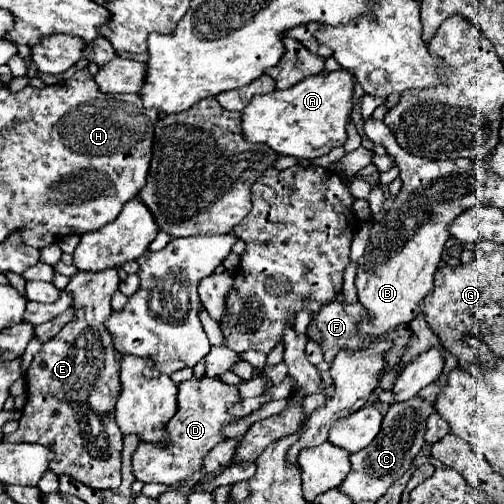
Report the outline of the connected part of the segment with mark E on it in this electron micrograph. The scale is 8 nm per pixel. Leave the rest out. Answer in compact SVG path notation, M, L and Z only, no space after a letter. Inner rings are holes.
M107 269L107 271L101 271L101 273L77 273L71 277L71 281L67 283L65 291L67 295L73 297L73 309L75 309L75 317L61 329L61 333L57 335L61 341L47 341L41 351L35 355L27 375L25 375L25 381L27 381L27 403L23 407L23 415L19 419L19 429L11 435L5 435L3 441L7 443L39 443L39 445L45 445L49 449L53 449L55 453L55 459L51 459L51 471L55 471L57 475L69 475L77 481L81 481L83 485L91 487L91 489L115 489L119 483L121 483L121 447L123 447L123 435L119 431L119 427L115 425L115 401L119 397L119 361L121 361L121 353L113 347L113 341L111 341L111 335L107 333L103 321L111 315L111 297L113 293L117 291L119 287L119 277L117 277L117 269Z

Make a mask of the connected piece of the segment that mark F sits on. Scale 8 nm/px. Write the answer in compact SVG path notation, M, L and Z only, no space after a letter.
M339 291L335 301L323 305L319 313L311 319L307 327L307 337L317 341L323 359L331 363L339 349L359 349L365 345L357 331L363 307L359 303L343 303L343 293Z

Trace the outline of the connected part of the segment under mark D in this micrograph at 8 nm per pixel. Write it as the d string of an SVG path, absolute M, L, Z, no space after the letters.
M191 377L189 381L183 381L179 385L179 411L177 415L169 421L169 445L163 449L161 445L155 443L143 443L137 447L133 453L133 473L139 481L143 483L165 483L173 485L181 479L191 477L201 469L203 457L207 451L211 451L217 443L223 441L221 429L235 421L233 415L227 413L227 407L235 405L239 401L237 387L221 383L217 377L203 377L195 379Z

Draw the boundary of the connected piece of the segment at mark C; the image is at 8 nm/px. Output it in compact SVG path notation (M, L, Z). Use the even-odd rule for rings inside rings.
M413 397L413 399L405 401L405 403L391 405L387 415L383 417L383 425L381 425L381 431L375 437L375 441L371 441L371 445L367 449L361 449L359 453L349 457L351 459L351 471L347 473L347 477L339 485L339 489L347 497L351 497L353 503L377 501L379 497L383 497L383 493L399 477L403 477L403 473L411 467L411 461L415 459L415 455L425 445L423 433L425 433L427 417L431 413L435 413L433 403L425 403L425 401L417 399L417 397Z

